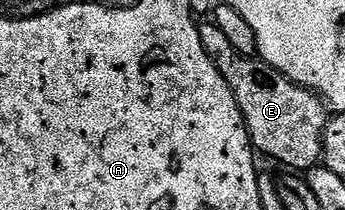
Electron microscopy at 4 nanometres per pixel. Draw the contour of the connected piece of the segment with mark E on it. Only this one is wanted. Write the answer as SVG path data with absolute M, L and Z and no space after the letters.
M215 30L213 34L205 36L206 51L236 97L236 105L244 117L246 132L255 152L283 163L294 173L305 173L311 167L319 166L321 137L328 122L325 102L299 83L293 83L287 75L280 74L275 67L262 62L261 58L241 55L232 49L232 41L228 41L222 31Z

